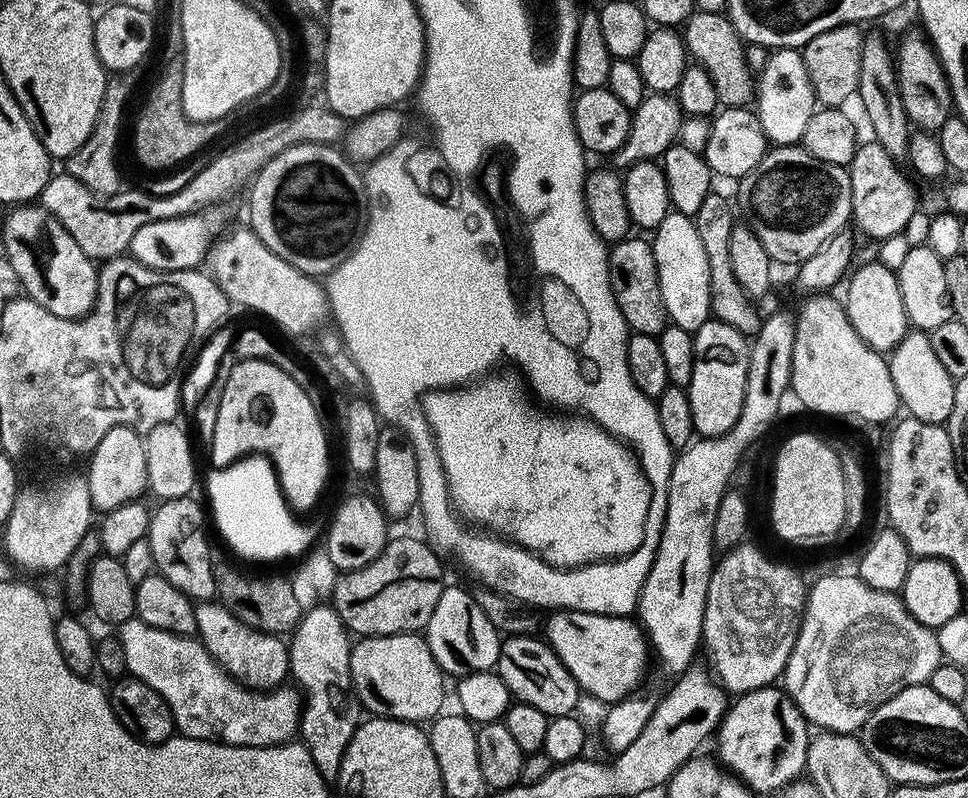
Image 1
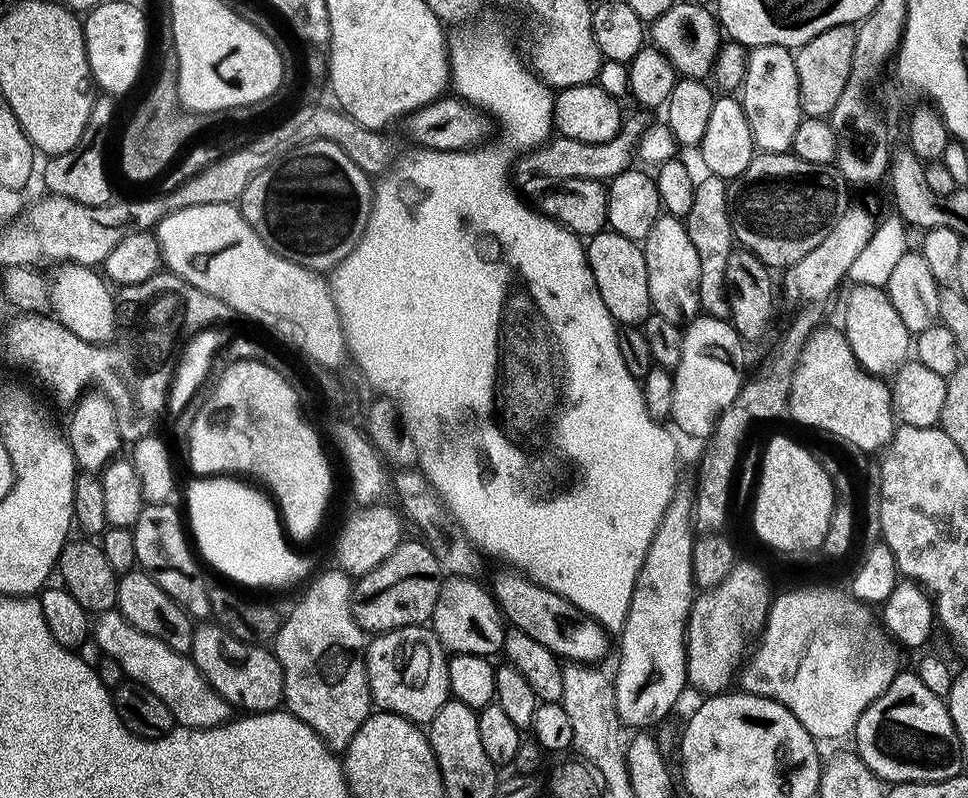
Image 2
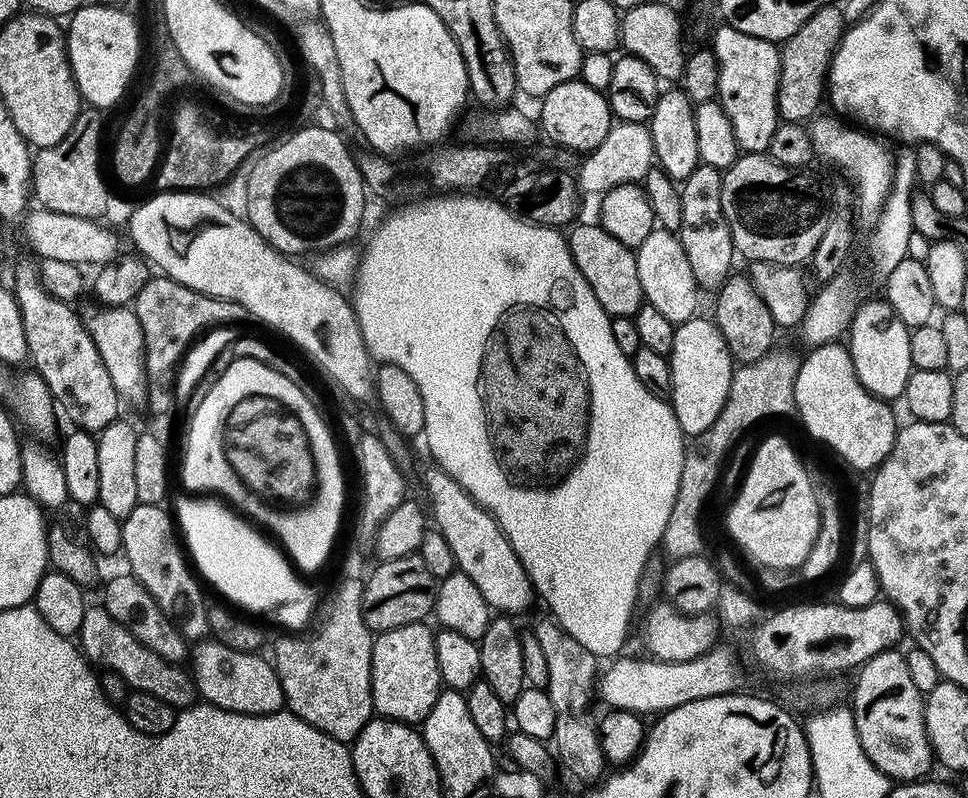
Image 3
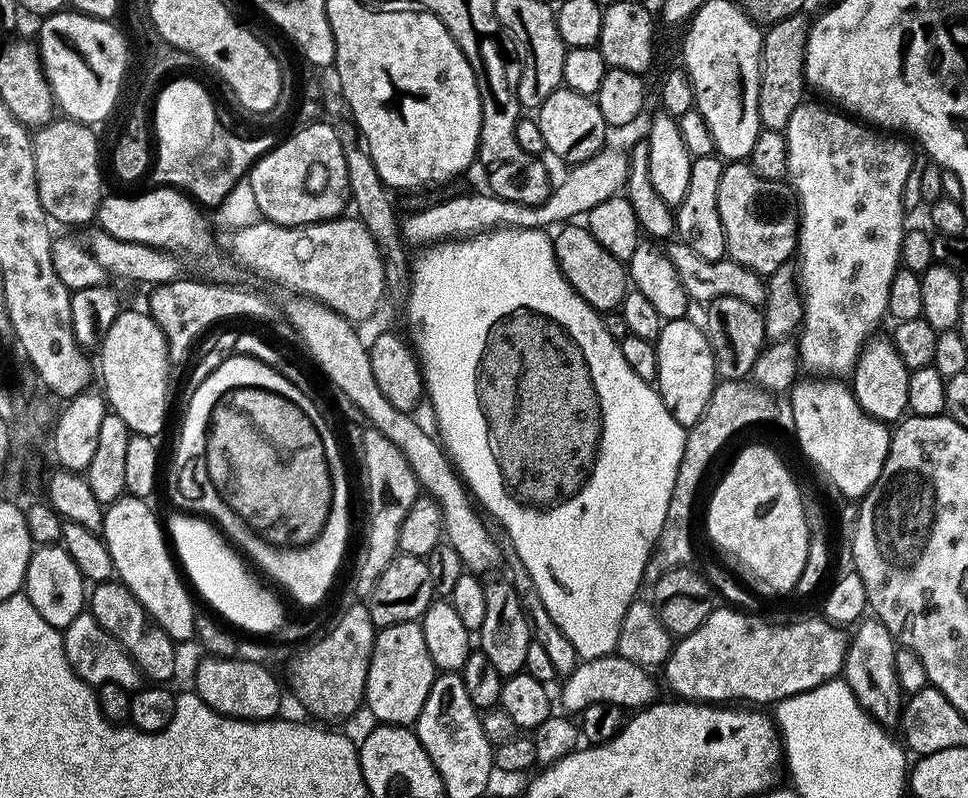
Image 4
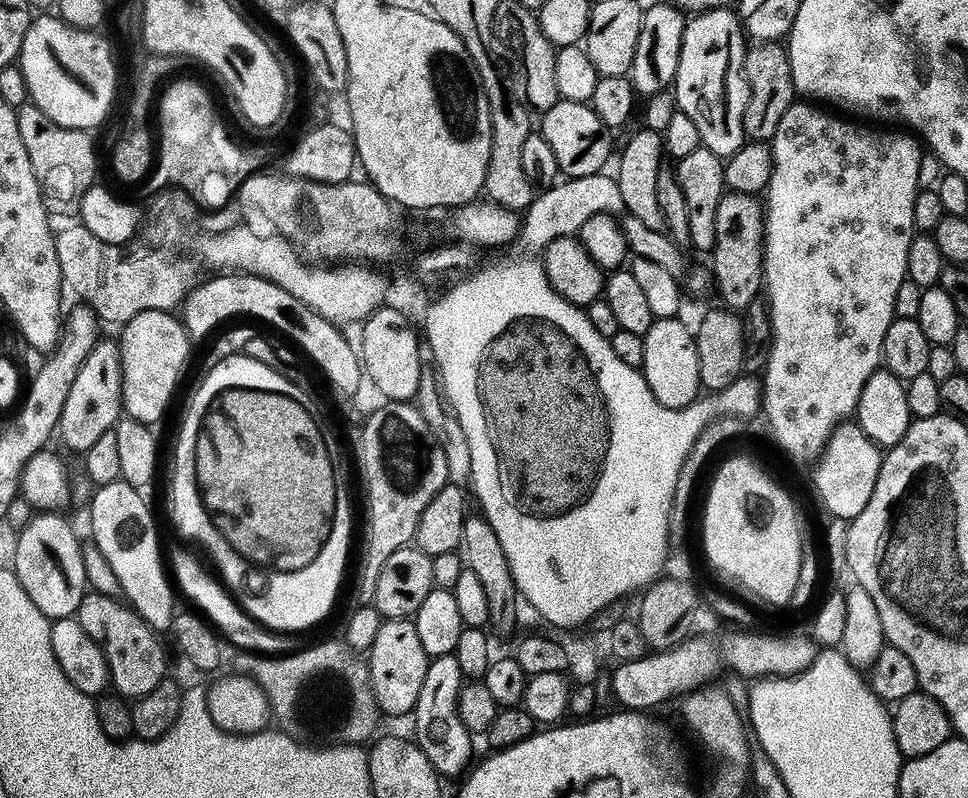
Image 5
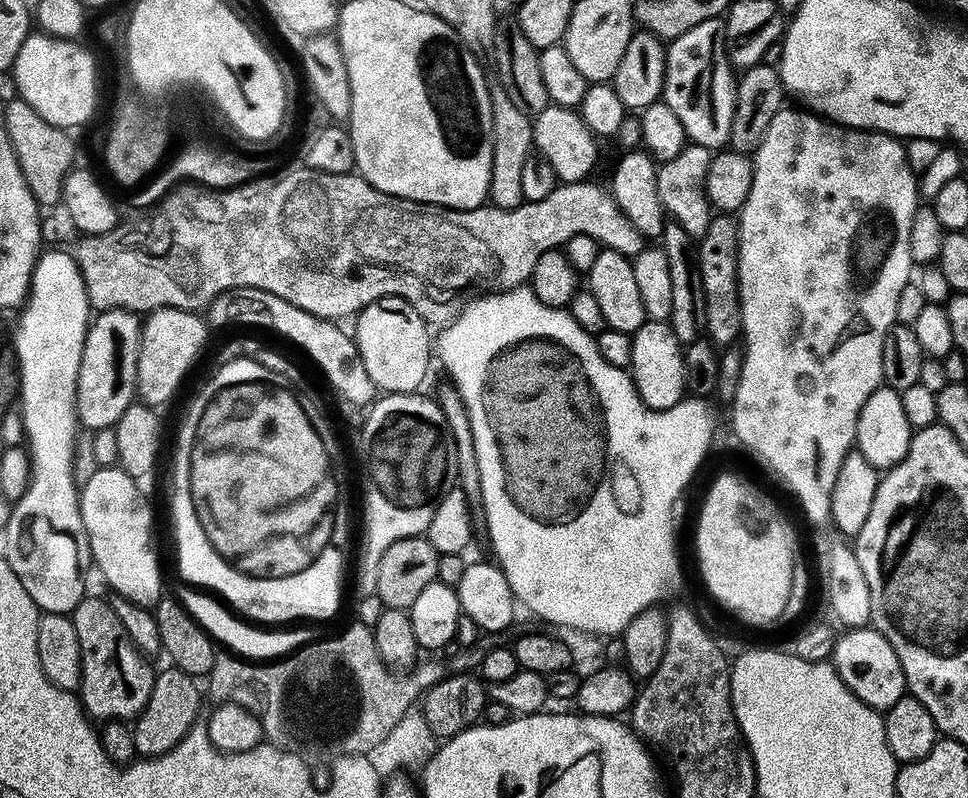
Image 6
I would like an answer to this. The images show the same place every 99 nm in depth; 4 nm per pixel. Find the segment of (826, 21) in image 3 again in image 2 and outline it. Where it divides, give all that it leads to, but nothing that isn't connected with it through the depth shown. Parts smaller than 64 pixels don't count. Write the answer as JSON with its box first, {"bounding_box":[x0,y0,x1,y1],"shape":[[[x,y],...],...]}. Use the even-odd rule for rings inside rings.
{"bounding_box":[795,24,856,118],"shape":[[[843,24],[830,26],[830,30],[822,30],[822,34],[810,38],[810,42],[795,49],[800,83],[800,110],[805,117],[828,118],[835,113],[838,98],[842,98],[842,90],[846,90],[846,82],[850,78],[855,45],[856,28],[850,24]]]}

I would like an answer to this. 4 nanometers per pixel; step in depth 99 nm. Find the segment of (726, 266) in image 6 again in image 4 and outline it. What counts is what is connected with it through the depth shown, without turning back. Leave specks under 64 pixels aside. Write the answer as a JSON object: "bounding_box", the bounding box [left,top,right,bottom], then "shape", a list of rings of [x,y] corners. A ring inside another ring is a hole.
{"bounding_box":[718,162,798,278],"shape":[[[748,162],[725,163],[722,178],[718,182],[718,214],[722,214],[722,230],[726,230],[727,259],[759,273],[764,278],[793,259],[794,253],[786,244],[788,240],[798,240],[798,236],[788,236],[788,226],[764,224],[764,220],[754,214],[754,204],[766,192],[770,182],[770,178],[762,178],[762,174],[755,172]]]}

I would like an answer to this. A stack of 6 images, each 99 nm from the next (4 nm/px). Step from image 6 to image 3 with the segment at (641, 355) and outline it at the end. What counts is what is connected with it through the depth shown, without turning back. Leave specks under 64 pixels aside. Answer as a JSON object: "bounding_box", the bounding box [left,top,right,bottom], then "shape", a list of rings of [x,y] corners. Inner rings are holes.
{"bounding_box":[670,316,734,438],"shape":[[[696,316],[693,320],[679,321],[676,324],[670,359],[672,362],[672,395],[670,397],[672,410],[680,419],[680,426],[685,433],[689,437],[695,438],[716,421],[718,414],[724,409],[724,403],[728,401],[734,371],[734,357],[727,346],[726,338],[723,337],[722,330],[716,325],[715,319],[703,320],[702,317]]]}

